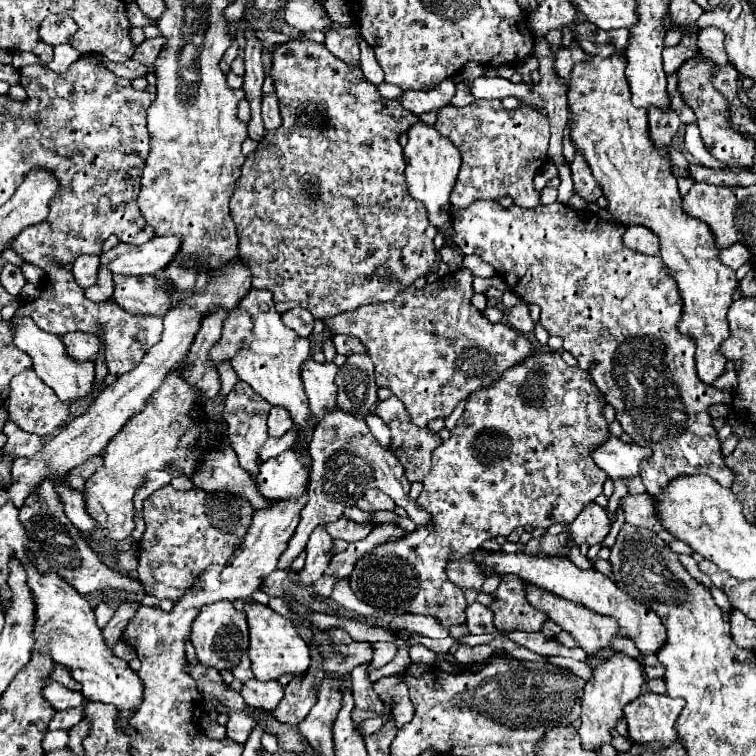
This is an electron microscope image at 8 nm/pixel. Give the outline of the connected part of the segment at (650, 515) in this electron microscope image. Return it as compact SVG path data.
M648 493L642 495L626 495L620 501L620 507L624 511L626 523L640 527L640 529L650 529L654 533L660 533L664 527L660 525L660 519L656 517L656 507L654 501Z

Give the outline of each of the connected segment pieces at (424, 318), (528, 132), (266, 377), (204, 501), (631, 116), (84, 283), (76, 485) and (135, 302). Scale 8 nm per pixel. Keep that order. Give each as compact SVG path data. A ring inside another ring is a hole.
M460 269L440 277L436 283L428 283L424 289L416 289L412 285L412 289L406 289L392 301L380 305L362 305L360 309L324 319L330 333L346 333L360 339L368 357L374 361L376 385L388 387L392 395L404 403L410 421L418 427L426 427L436 417L448 417L452 409L460 401L466 401L476 389L492 385L506 369L520 365L520 361L532 355L532 343L524 335L516 333L504 323L490 323L482 311L470 303L472 279L474 277L468 269Z
M474 101L462 109L450 105L440 109L434 127L448 137L462 155L458 181L450 193L452 207L464 209L476 199L500 199L504 195L512 197L516 205L528 205L524 209L540 205L534 175L548 161L551 132L547 117L526 106L508 111L500 101Z
M250 289L250 293L240 301L238 309L246 311L254 323L254 341L248 349L242 349L234 359L232 367L242 381L246 381L258 395L262 395L270 405L282 407L292 413L292 423L300 431L310 431L316 427L316 419L308 409L308 397L300 381L300 365L310 357L310 341L296 335L282 323L280 313L274 309L272 293L266 289Z
M164 485L154 491L144 499L142 515L146 521L146 533L138 545L138 579L146 587L144 593L154 595L160 601L172 599L176 603L188 589L194 587L196 577L200 577L208 565L224 565L232 557L252 523L252 513L254 509L248 501L222 501L222 497L216 499L216 493L192 495L192 489L176 491L172 485Z
M620 53L608 59L592 57L586 63L574 65L568 83L568 103L572 111L570 139L586 157L594 179L602 185L604 197L608 199L608 213L622 225L643 225L658 235L660 257L676 281L684 303L678 329L694 339L698 377L712 385L714 379L724 373L726 365L720 345L730 335L726 313L738 285L736 271L718 265L720 249L716 249L708 225L682 211L682 197L676 187L676 177L670 173L672 165L666 157L666 149L658 151L650 145L648 111L632 105L624 67L626 59ZM608 63L616 67L608 67ZM644 205L650 205L650 209Z
M80 255L74 263L72 263L72 275L76 279L76 283L82 289L88 289L96 283L96 275L98 275L98 257L96 255Z
M96 455L96 457L90 457L88 461L84 461L84 463L70 472L68 472L68 477L66 477L66 481L68 481L68 485L72 487L72 489L84 489L84 483L86 483L86 479L98 469L102 465L102 459L100 459L100 455Z
M114 277L112 301L132 315L166 313L168 297L168 283L158 277Z

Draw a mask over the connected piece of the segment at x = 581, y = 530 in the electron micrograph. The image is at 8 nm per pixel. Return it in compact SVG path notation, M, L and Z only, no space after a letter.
M590 503L582 509L582 513L570 523L568 533L572 535L574 543L588 543L588 545L598 545L604 541L604 537L610 531L610 521L606 511L596 505Z

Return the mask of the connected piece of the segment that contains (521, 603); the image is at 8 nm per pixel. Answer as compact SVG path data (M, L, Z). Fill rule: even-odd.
M502 575L498 589L492 593L494 603L488 605L494 613L494 627L500 631L540 631L546 613L534 609L524 597L524 581L520 577Z

